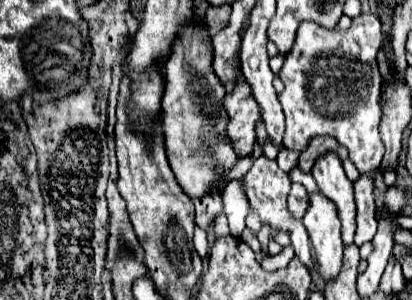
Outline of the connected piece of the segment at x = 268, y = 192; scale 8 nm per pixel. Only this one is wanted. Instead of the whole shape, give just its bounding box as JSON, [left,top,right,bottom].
[245,155,313,271]

